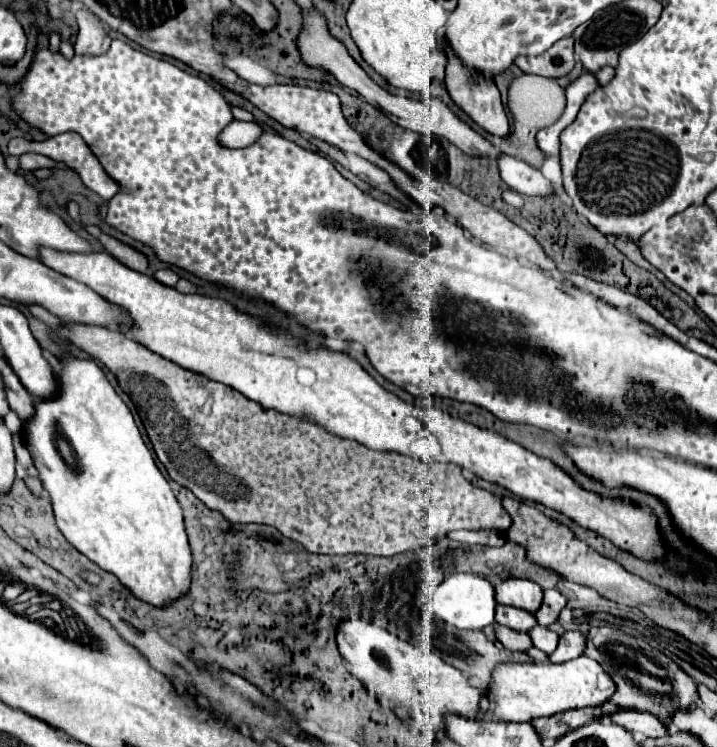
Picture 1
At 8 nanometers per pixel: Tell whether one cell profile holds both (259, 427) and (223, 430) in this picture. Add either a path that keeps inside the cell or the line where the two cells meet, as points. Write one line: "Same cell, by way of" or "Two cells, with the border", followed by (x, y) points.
Same cell, by way of (256, 426)

